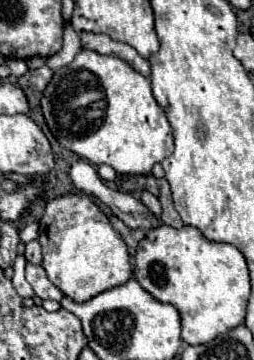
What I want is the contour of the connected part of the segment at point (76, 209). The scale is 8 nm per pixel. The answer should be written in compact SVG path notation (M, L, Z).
M63 195L63 197L55 197L55 199L47 201L45 213L41 217L37 241L43 247L43 269L47 271L49 281L71 301L77 301L77 303L89 301L97 293L123 285L125 281L131 279L131 263L129 263L127 245L123 243L119 233L111 227L107 215L103 215L89 197Z

